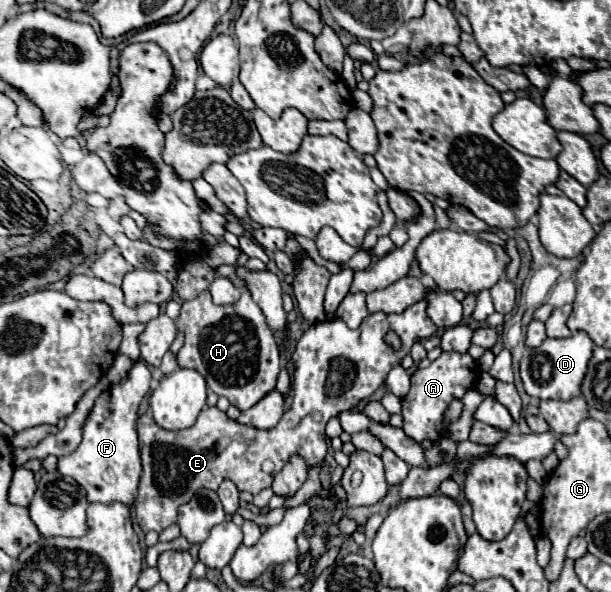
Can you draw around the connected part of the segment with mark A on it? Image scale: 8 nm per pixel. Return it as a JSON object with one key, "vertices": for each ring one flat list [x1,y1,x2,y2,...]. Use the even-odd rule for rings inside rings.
{"vertices":[[442,352,430,366,418,368,412,374,410,392,402,398,402,418,404,418,404,432,416,440,436,440,444,426,444,412,448,410,452,400,460,400,466,390,476,384,476,360,470,354,448,354]]}

